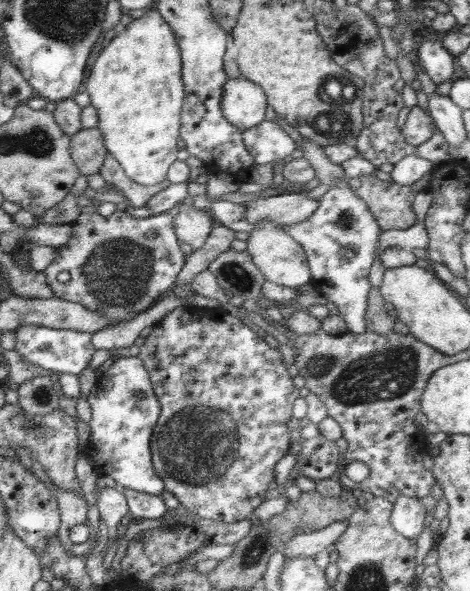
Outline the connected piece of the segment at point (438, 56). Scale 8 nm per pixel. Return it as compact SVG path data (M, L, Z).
M426 38L424 42L417 44L416 54L421 68L435 84L444 83L453 78L454 55L445 49L441 41L431 41Z

